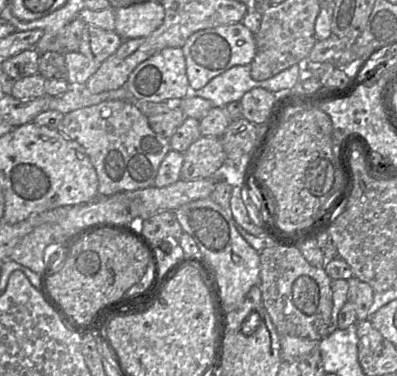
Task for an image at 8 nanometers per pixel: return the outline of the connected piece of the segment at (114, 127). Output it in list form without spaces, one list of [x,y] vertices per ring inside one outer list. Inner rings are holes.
[[[104,101],[63,116],[57,131],[80,144],[98,177],[98,196],[112,196],[154,186],[159,166],[171,150],[169,139],[155,133],[148,117],[132,102]]]

